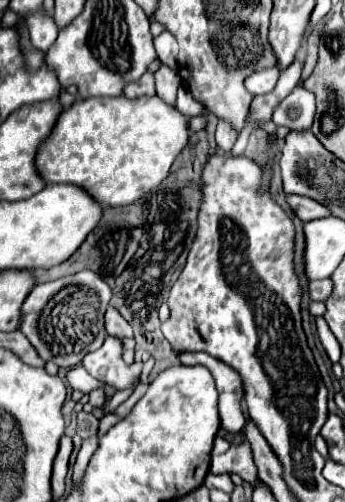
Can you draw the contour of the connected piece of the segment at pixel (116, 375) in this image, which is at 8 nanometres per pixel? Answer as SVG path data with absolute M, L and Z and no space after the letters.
M107 337L105 343L97 349L85 355L81 365L99 381L115 387L117 391L131 389L139 381L141 367L139 365L127 365L121 359L123 345L117 337Z

